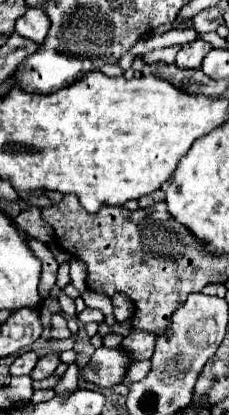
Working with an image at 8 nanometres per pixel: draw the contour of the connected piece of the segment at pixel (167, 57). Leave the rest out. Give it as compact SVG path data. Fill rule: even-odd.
M173 45L173 47L165 47L165 49L157 49L157 51L151 51L151 53L145 53L141 59L151 65L151 63L157 63L157 61L163 61L163 63L173 63L175 61L175 55L181 47L179 45Z

